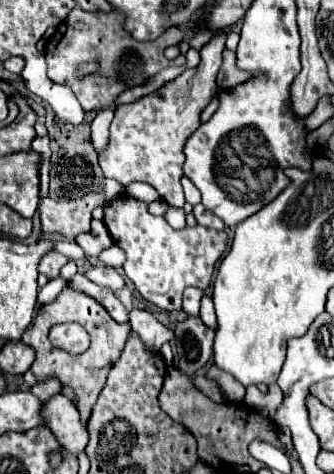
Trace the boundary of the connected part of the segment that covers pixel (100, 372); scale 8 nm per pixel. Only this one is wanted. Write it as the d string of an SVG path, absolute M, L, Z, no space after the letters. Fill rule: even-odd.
M65 286L59 292L59 296L55 298L55 302L45 304L45 306L39 308L37 318L25 330L21 340L25 344L33 346L35 352L37 352L37 358L35 358L35 362L31 366L31 370L37 376L37 380L45 380L45 378L49 378L53 374L53 376L57 376L61 380L61 384L71 386L77 392L77 398L79 398L77 408L81 412L81 420L87 422L91 406L97 402L97 396L99 396L99 392L105 386L105 378L107 378L105 372L109 370L113 360L117 360L117 356L121 354L121 348L125 346L125 336L127 334L129 334L129 324L117 324L107 314L107 310L101 304L97 304L95 298L73 290L71 286ZM61 322L79 322L89 332L91 346L89 346L87 352L83 352L83 354L67 354L65 350L51 346L49 330L51 330L51 326L61 324Z

